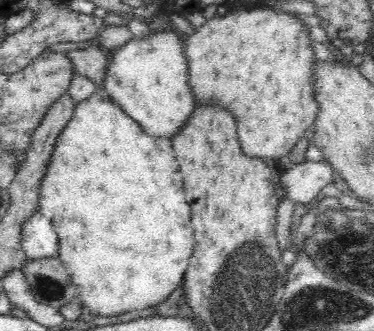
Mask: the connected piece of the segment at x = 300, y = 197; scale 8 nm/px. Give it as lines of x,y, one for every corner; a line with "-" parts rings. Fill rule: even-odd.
305,160
297,165
287,166
281,173
281,187
285,196
297,207
315,200
319,191
333,182
333,168
327,160

